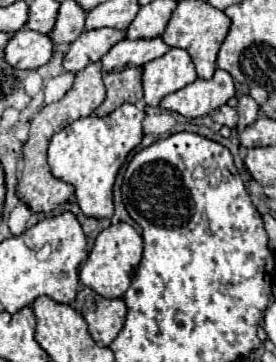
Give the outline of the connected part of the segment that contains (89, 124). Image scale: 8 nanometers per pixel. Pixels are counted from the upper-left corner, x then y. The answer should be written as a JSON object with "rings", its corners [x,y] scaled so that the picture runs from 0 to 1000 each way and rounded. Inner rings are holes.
{"rings":[[[442,287],[399,320],[312,320],[239,348],[181,387],[174,453],[196,492],[232,497],[275,519],[275,564],[304,597],[370,608],[406,602],[406,514],[435,453],[514,387],[514,331],[522,304],[500,304],[486,287]]]}

